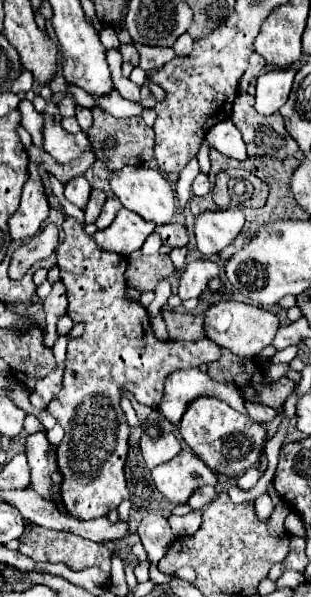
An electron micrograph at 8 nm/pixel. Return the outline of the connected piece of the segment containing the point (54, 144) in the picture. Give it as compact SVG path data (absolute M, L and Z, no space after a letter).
M48 105L44 109L44 119L44 151L50 153L58 163L70 163L80 159L86 151L94 151L86 131L70 135L60 127L58 107Z

